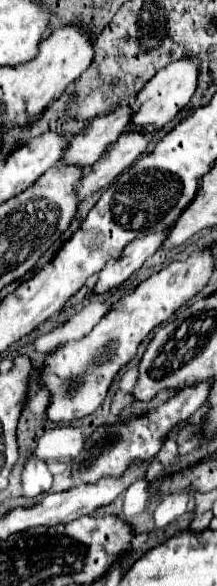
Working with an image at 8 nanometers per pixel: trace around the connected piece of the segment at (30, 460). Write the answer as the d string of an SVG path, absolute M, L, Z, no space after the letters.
M29 455L23 465L23 497L37 499L47 493L53 485L53 477L47 469L47 463L35 455Z

